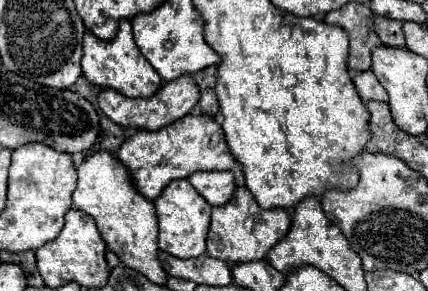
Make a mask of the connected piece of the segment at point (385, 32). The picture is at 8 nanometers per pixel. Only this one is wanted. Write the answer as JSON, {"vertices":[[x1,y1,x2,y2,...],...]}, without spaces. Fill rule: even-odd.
{"vertices":[[376,17,374,19,374,31,380,37,380,41,388,47,404,47,404,33,402,33,402,21,390,19,390,17]]}

